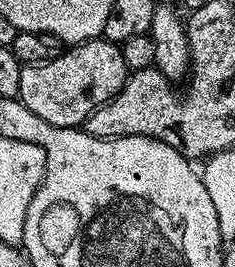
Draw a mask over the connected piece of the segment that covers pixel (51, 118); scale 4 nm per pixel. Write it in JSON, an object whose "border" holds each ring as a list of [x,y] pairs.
{"border":[[[105,37],[96,38],[92,42],[80,42],[63,49],[60,56],[47,62],[35,62],[23,65],[20,72],[20,92],[17,99],[23,102],[40,120],[53,126],[81,127],[96,107],[104,105],[126,82],[128,71],[124,64],[121,45],[106,41]]]}

